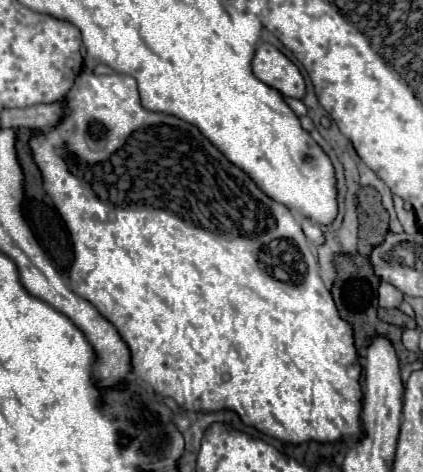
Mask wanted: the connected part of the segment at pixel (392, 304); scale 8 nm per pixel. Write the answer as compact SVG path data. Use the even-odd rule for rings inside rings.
M382 282L378 290L378 302L382 308L398 308L402 304L402 292L396 290L392 284Z

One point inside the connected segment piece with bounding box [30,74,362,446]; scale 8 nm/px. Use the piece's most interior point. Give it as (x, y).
(212, 285)

